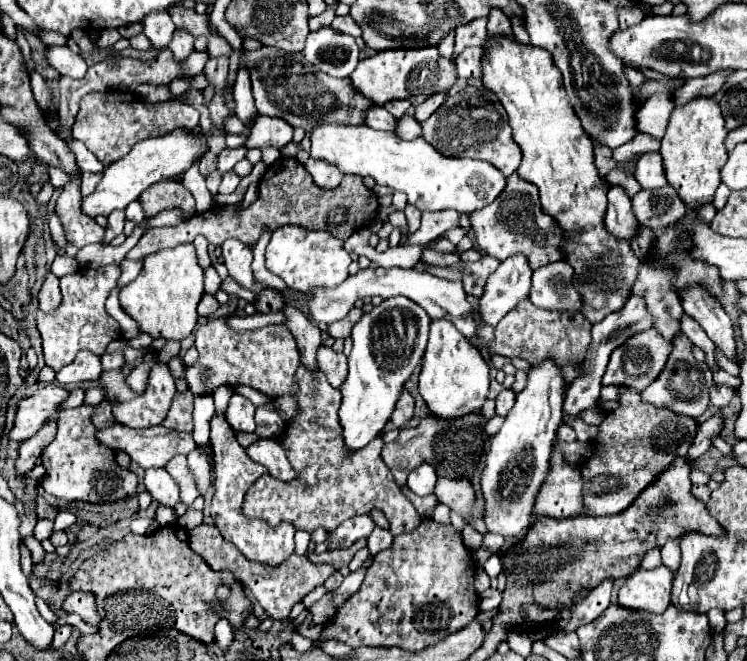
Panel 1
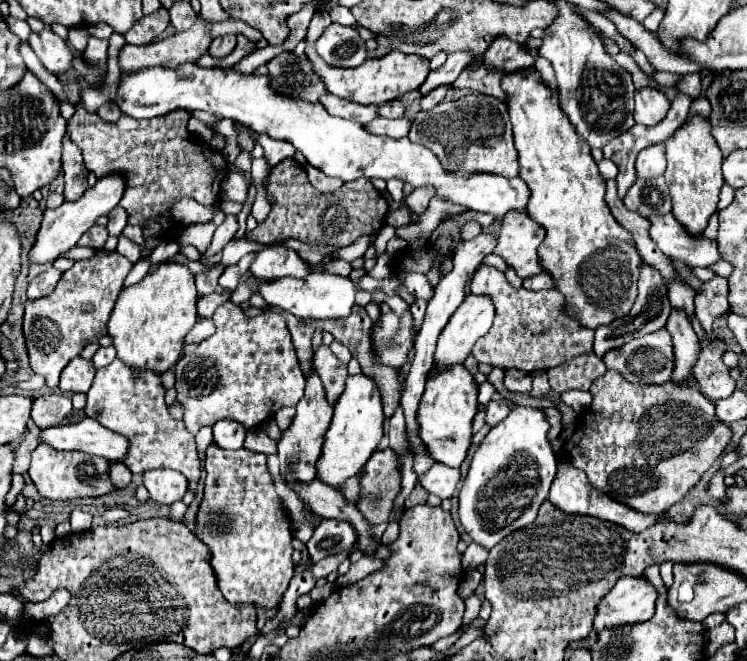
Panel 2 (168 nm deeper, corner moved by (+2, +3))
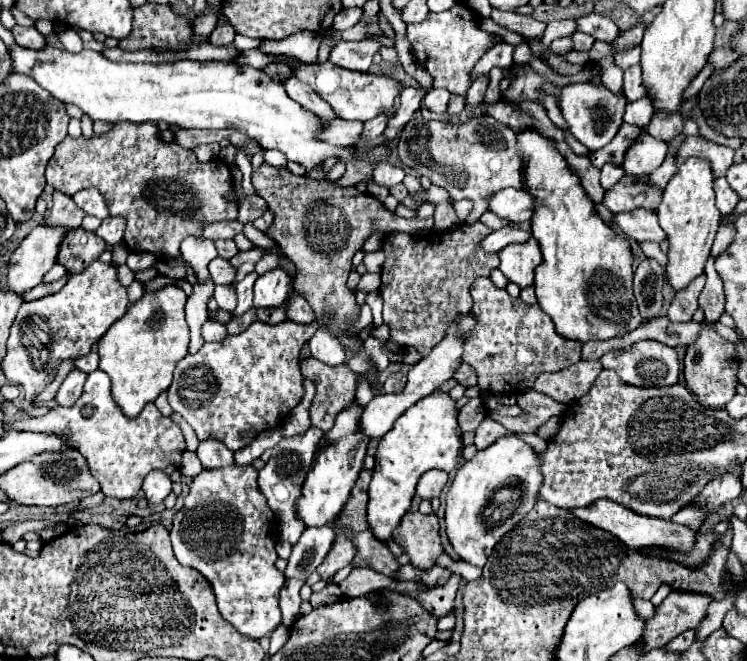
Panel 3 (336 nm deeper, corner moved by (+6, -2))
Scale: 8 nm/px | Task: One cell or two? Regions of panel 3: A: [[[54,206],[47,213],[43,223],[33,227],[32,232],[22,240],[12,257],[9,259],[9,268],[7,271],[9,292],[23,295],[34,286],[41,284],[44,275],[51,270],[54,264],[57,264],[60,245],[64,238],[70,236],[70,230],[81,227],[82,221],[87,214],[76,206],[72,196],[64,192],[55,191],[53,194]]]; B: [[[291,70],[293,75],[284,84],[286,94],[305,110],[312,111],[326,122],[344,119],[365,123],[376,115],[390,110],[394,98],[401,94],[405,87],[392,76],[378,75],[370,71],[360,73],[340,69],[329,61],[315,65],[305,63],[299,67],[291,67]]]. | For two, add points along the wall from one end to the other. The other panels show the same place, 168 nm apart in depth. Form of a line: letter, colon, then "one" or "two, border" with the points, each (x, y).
A: two, border (43, 223), (64, 225), (69, 230)
B: two, border (293, 76), (307, 83), (331, 107), (338, 118)

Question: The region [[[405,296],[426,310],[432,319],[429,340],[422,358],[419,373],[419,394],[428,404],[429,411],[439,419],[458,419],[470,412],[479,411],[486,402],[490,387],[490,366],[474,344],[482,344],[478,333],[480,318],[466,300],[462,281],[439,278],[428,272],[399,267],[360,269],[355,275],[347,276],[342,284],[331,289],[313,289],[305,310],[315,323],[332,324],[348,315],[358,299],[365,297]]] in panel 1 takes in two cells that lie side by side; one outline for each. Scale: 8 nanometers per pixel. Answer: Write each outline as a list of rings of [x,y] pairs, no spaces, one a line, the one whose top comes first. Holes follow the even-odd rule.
[[[399,267],[390,268],[366,268],[360,269],[355,275],[347,276],[342,284],[331,289],[313,289],[311,298],[307,303],[305,310],[311,315],[311,320],[315,323],[332,324],[337,320],[342,320],[348,315],[349,310],[354,307],[354,303],[358,299],[365,297],[381,297],[383,299],[392,298],[394,296],[405,296],[409,300],[414,301],[426,310],[428,316],[432,320],[447,319],[451,324],[460,331],[466,339],[472,344],[482,344],[482,338],[478,333],[480,328],[480,318],[474,312],[470,302],[466,300],[466,291],[463,288],[462,281],[447,280],[439,278],[435,274],[428,272],[417,272],[413,269],[405,269]]]
[[[447,319],[432,320],[429,340],[419,373],[419,394],[429,411],[439,419],[458,419],[479,411],[486,402],[490,387],[490,366],[480,350]]]

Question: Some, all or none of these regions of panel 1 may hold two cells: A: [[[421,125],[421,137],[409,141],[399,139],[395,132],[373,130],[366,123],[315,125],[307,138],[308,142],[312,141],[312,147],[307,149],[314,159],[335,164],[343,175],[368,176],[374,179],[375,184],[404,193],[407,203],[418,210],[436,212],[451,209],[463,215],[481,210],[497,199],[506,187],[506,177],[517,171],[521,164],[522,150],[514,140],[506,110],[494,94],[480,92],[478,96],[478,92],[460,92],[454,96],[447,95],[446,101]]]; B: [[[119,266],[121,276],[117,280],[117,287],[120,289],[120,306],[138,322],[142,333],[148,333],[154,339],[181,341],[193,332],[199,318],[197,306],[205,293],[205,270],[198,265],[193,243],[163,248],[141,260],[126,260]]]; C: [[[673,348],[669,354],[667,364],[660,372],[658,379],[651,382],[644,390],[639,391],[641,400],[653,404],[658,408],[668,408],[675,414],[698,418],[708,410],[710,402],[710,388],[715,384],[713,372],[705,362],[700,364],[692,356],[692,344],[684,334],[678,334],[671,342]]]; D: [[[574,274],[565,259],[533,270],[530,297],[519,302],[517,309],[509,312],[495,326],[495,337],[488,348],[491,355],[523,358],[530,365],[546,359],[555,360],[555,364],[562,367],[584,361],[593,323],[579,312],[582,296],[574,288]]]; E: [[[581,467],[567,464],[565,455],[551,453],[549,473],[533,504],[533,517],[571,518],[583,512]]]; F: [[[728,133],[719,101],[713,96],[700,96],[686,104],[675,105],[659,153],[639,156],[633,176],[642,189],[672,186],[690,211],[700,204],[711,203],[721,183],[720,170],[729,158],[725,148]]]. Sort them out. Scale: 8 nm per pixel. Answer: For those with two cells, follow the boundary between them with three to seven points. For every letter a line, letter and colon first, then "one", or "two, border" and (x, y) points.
A: two, border (420, 137), (428, 141), (444, 155), (484, 159), (491, 163), (505, 177)
B: two, border (141, 260), (142, 266), (136, 277), (120, 289)
C: one
D: two, border (529, 298), (531, 303), (542, 309), (578, 311)
E: one
F: two, border (659, 153), (663, 169), (668, 184)

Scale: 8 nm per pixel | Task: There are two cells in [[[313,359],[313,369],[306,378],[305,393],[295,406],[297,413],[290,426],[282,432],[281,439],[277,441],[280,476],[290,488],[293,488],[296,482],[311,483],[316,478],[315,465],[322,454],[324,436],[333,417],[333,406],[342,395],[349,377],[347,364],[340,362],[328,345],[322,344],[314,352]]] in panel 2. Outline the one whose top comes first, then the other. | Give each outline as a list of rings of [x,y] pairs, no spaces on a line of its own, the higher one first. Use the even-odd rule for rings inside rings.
[[[323,344],[314,352],[313,359],[313,370],[316,370],[318,377],[322,380],[328,403],[335,406],[349,377],[347,364],[340,362],[330,347]]]
[[[312,369],[306,378],[305,393],[295,408],[297,413],[292,423],[282,432],[281,439],[277,441],[280,476],[290,488],[293,488],[296,482],[311,483],[316,478],[315,465],[322,454],[324,436],[333,417],[334,408],[328,403],[322,380],[318,377],[316,370]]]

